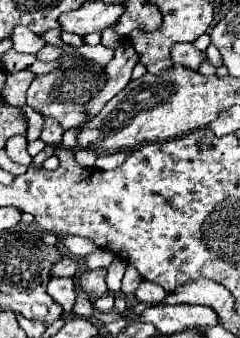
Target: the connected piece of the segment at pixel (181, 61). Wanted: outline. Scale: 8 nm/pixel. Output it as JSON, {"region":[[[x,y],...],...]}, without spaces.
{"region":[[[178,42],[172,46],[172,62],[176,66],[184,66],[188,70],[198,70],[204,60],[206,60],[206,52],[198,50],[190,42],[182,42],[182,44]]]}

